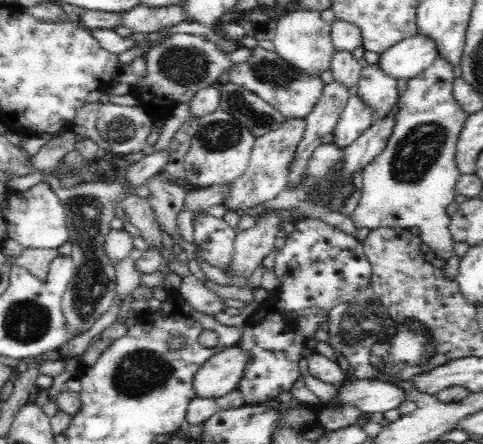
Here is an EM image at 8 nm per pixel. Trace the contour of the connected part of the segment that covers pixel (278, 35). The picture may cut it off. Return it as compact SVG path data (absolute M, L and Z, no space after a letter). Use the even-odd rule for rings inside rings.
M298 8L296 12L284 14L277 21L273 38L274 51L277 51L291 67L299 68L301 74L322 74L331 65L335 52L330 36L331 26L320 20L319 10Z

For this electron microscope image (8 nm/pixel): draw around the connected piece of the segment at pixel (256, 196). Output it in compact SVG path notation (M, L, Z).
M288 118L278 130L267 132L254 141L246 170L238 178L227 183L229 191L222 204L226 211L245 211L278 197L287 187L289 164L302 140L306 125L305 118Z

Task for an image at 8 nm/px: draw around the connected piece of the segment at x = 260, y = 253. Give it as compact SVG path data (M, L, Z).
M276 214L261 215L254 228L237 232L234 240L234 267L228 277L242 278L246 281L251 277L256 268L262 264L263 258L274 250L278 232L282 230L280 216Z

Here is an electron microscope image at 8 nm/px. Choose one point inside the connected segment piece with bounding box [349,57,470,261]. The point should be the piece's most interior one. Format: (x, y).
(410, 184)

